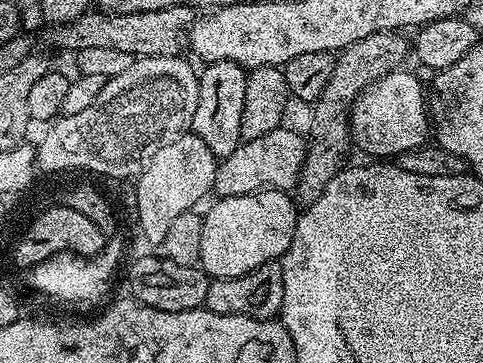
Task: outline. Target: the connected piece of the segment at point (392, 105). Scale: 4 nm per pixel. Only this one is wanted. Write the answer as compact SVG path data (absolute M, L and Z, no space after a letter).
M394 71L372 81L357 96L351 110L351 137L373 159L397 159L401 154L426 144L431 133L427 89L413 73Z

